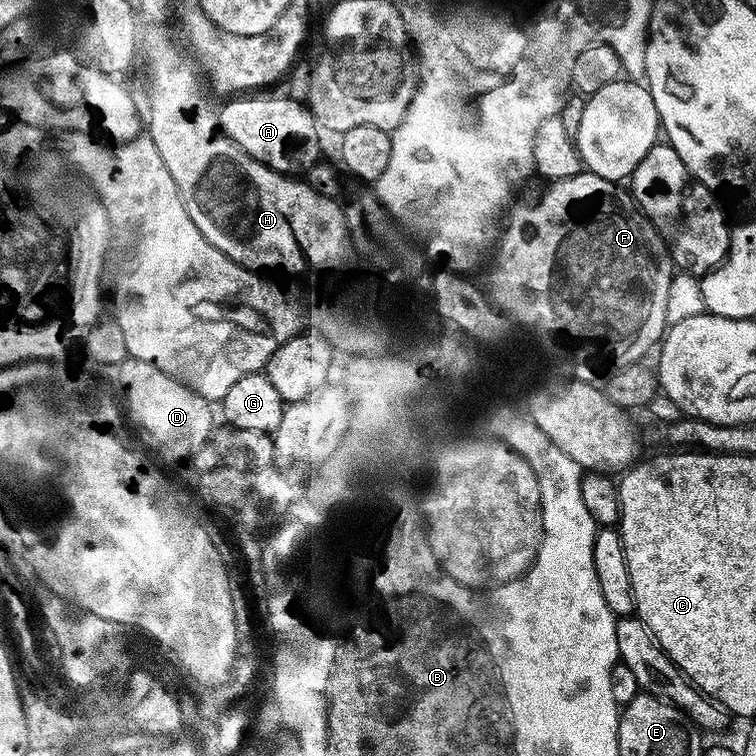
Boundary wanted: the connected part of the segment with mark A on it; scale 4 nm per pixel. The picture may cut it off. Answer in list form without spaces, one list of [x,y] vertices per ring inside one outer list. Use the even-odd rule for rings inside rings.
[[[248,94],[243,98],[229,99],[232,100],[229,104],[219,105],[220,130],[267,168],[285,174],[303,173],[321,159],[321,129],[305,105],[288,99],[284,94],[264,95],[268,94]]]

